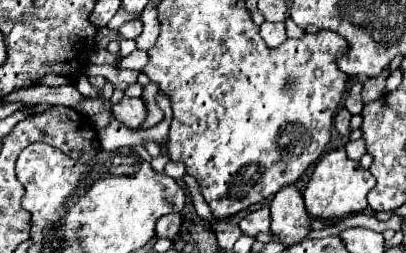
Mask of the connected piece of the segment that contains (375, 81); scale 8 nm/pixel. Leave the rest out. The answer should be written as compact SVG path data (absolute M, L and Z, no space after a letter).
M383 70L383 74L379 78L369 78L363 82L363 90L361 90L361 98L365 104L379 100L385 94L385 80L387 80L389 72Z

